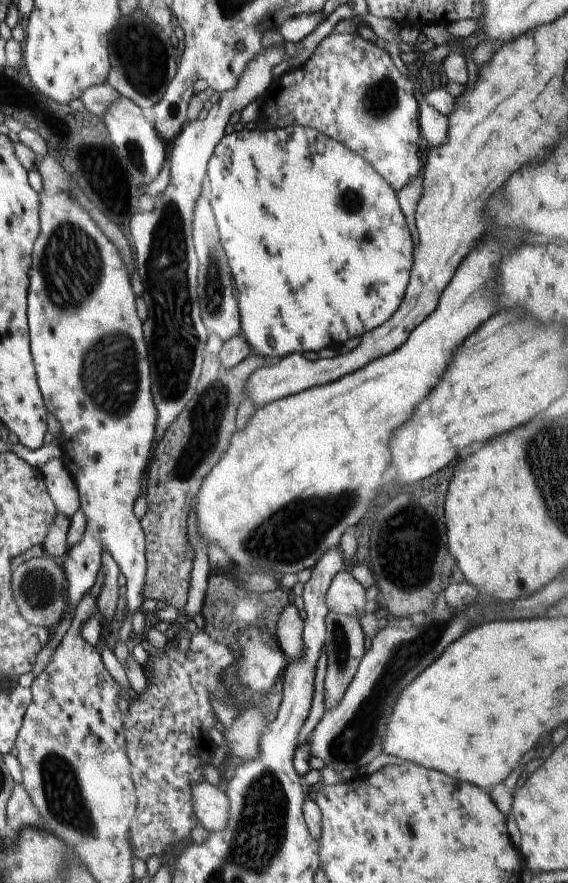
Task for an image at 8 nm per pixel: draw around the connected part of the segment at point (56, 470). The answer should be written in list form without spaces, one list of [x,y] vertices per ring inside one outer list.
[[[52,458],[39,469],[43,476],[48,495],[54,506],[60,512],[64,512],[66,518],[78,512],[80,507],[79,493],[73,477],[61,459]]]

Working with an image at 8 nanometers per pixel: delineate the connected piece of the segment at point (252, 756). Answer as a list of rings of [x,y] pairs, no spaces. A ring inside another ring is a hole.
[[[256,707],[241,711],[235,722],[223,731],[227,752],[243,762],[256,760],[260,756],[258,740],[266,722]]]

